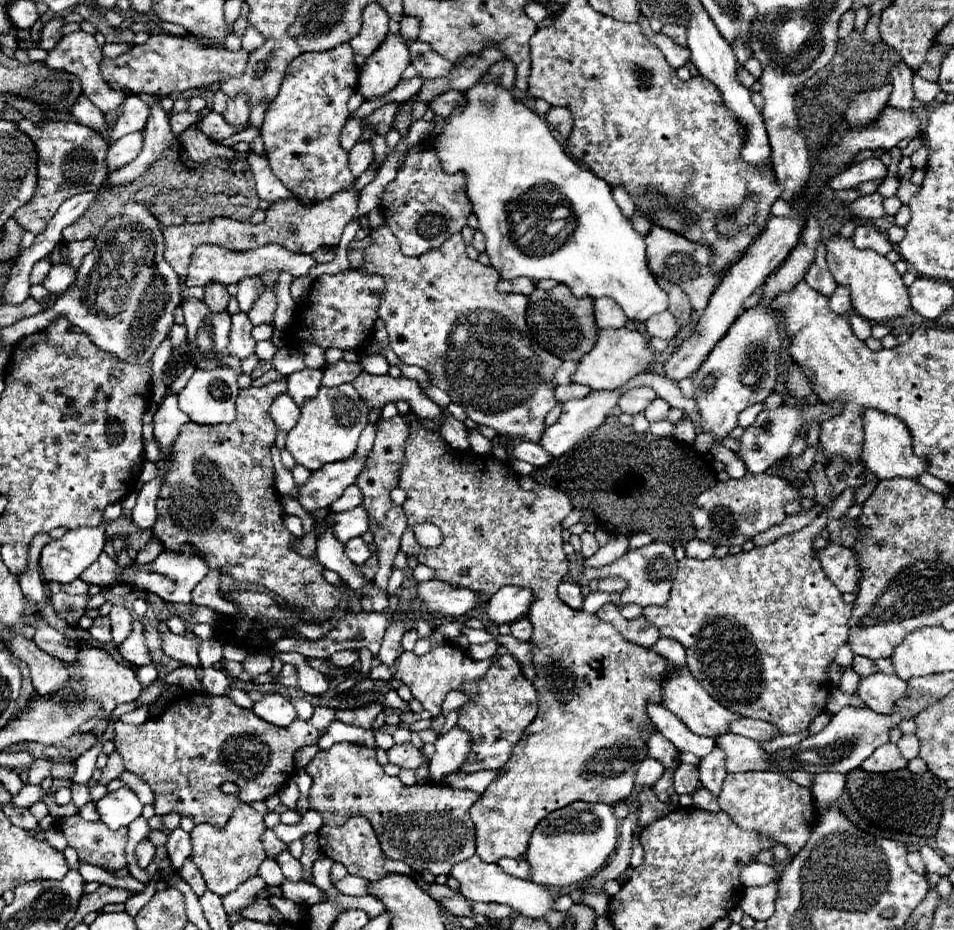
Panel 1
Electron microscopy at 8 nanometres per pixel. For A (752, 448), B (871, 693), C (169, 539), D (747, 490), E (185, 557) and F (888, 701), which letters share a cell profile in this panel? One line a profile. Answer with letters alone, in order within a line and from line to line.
A
B F
C
D
E

